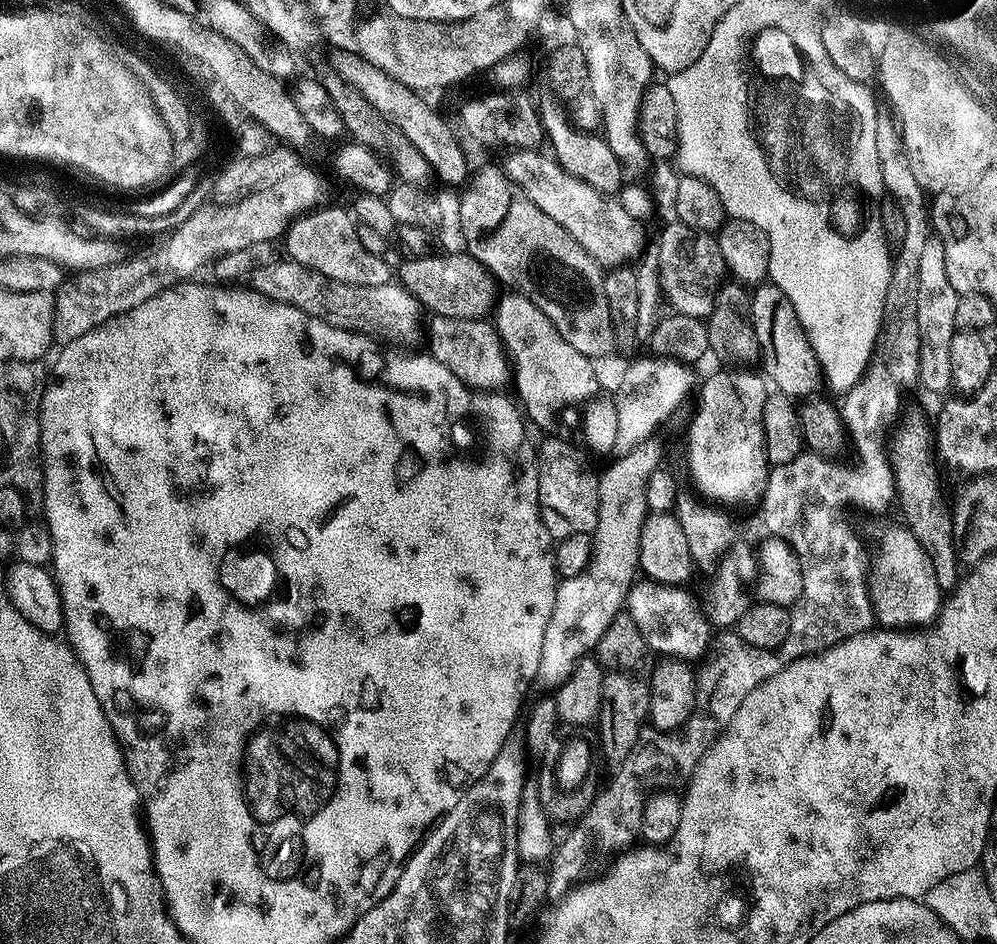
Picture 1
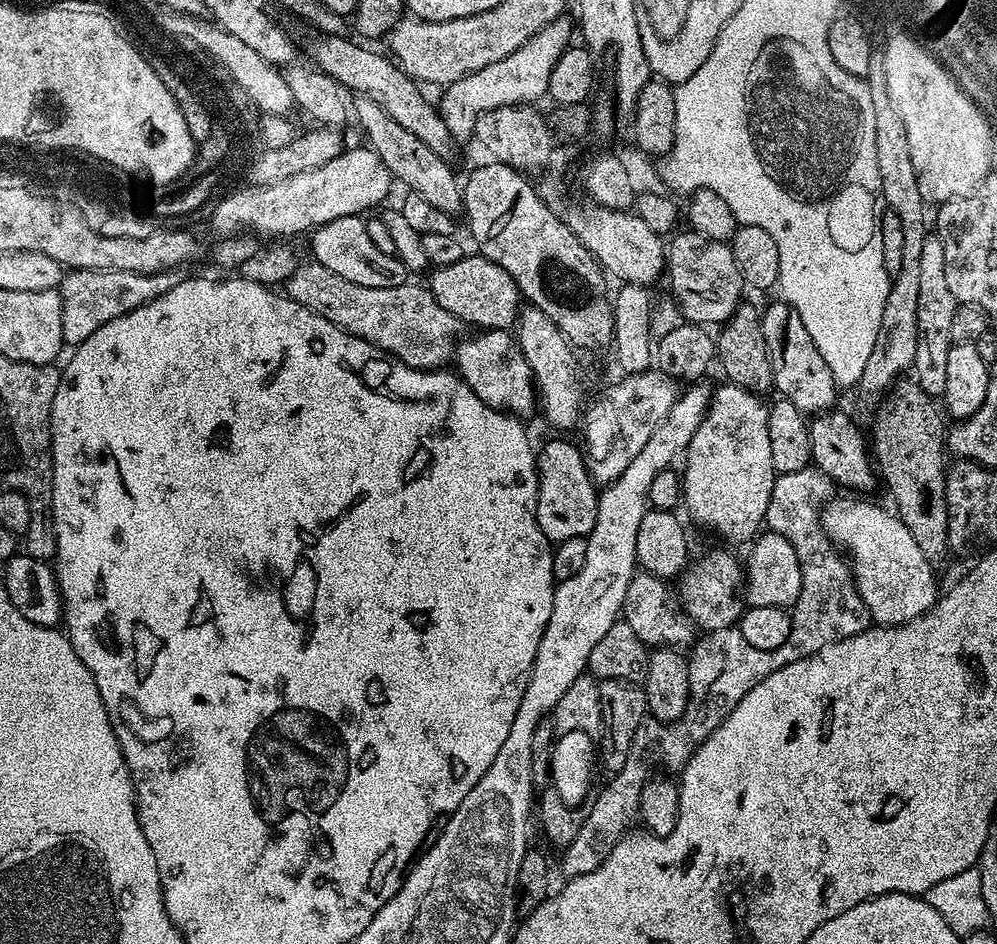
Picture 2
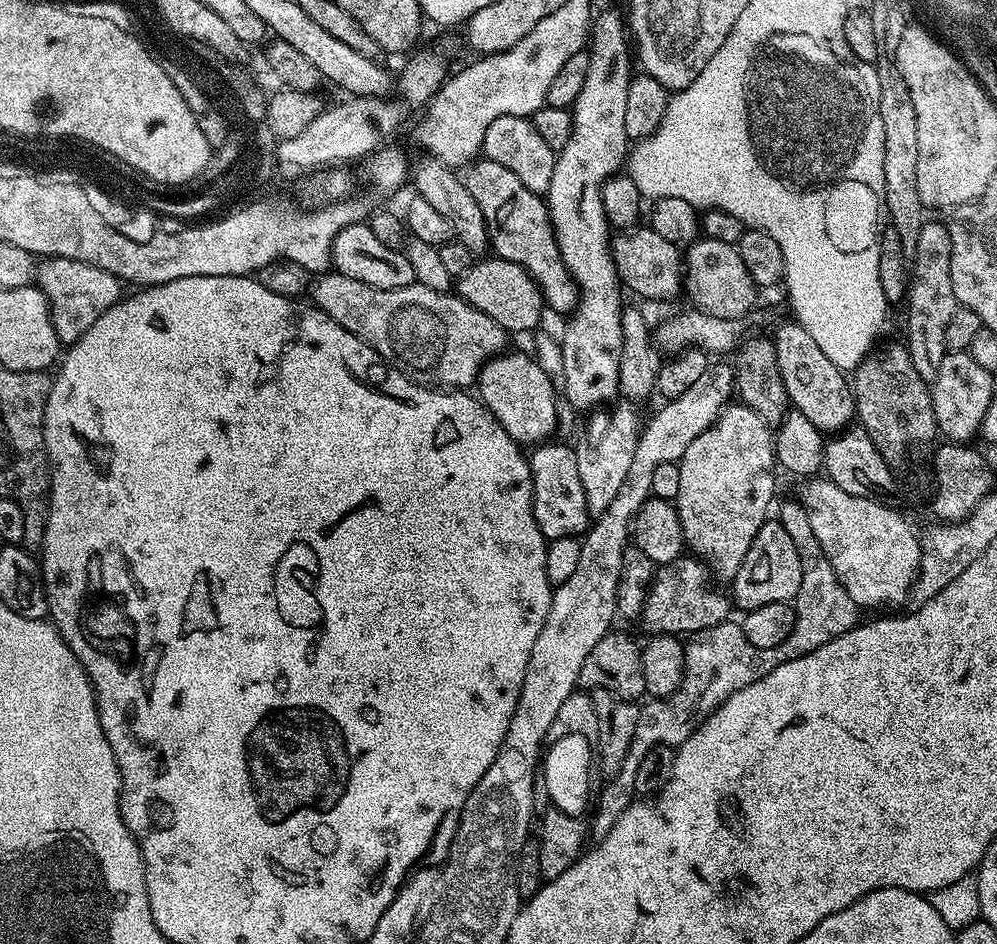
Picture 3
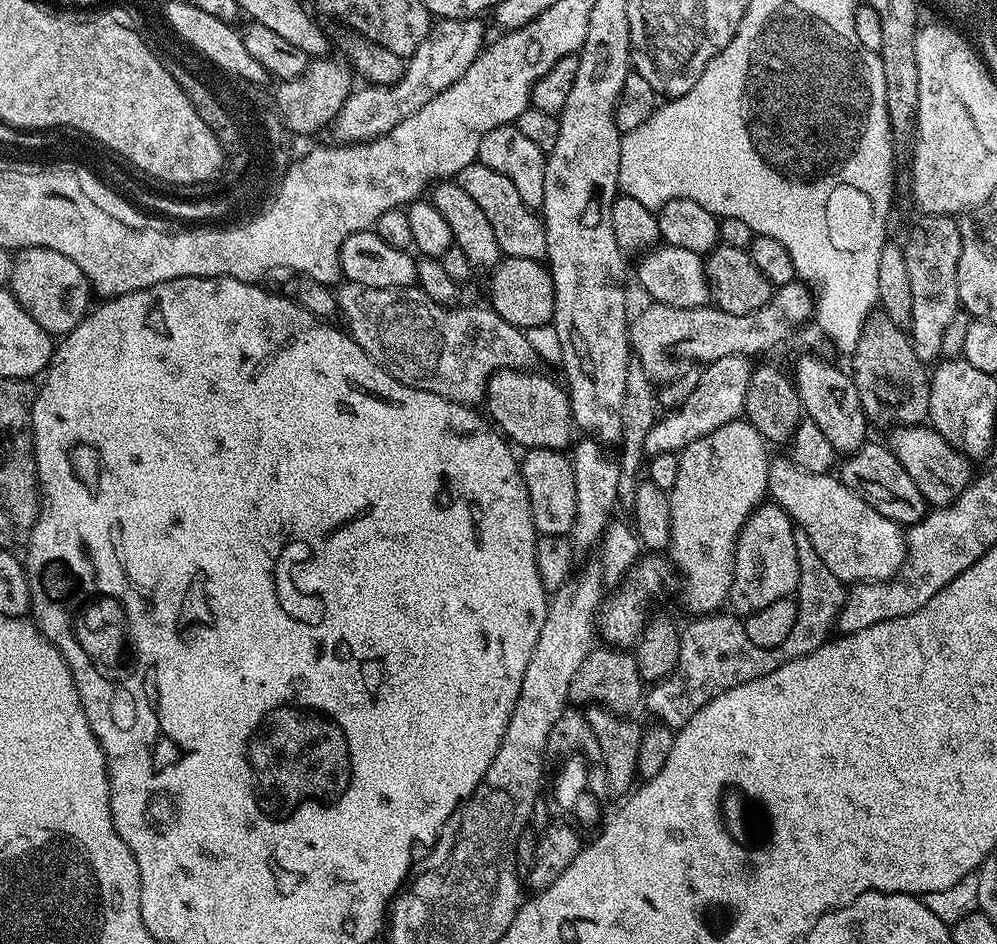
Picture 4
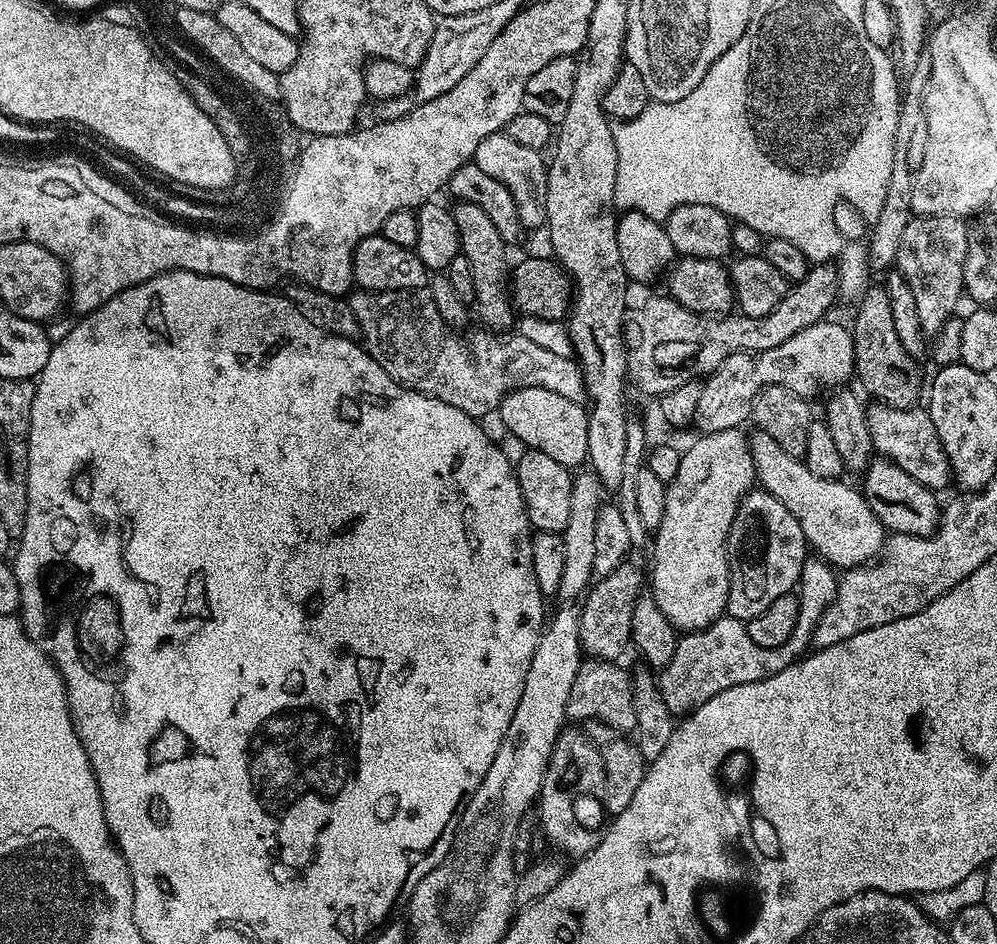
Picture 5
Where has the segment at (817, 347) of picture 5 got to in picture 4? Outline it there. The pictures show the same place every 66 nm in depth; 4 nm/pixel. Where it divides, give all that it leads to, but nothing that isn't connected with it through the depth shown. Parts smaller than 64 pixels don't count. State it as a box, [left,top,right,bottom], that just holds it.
[644,355,753,457]

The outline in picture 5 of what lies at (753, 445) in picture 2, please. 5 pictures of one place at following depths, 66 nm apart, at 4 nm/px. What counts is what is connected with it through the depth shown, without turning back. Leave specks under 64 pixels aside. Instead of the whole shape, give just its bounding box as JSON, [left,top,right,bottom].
[650,427,757,633]

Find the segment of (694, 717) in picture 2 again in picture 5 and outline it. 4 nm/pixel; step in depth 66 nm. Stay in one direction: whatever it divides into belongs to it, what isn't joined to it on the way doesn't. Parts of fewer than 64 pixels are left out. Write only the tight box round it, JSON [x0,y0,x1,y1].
[658,559,837,714]

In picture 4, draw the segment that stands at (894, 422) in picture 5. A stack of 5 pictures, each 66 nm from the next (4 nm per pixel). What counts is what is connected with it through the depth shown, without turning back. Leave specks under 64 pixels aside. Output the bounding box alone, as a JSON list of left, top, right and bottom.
[886,423,974,508]

